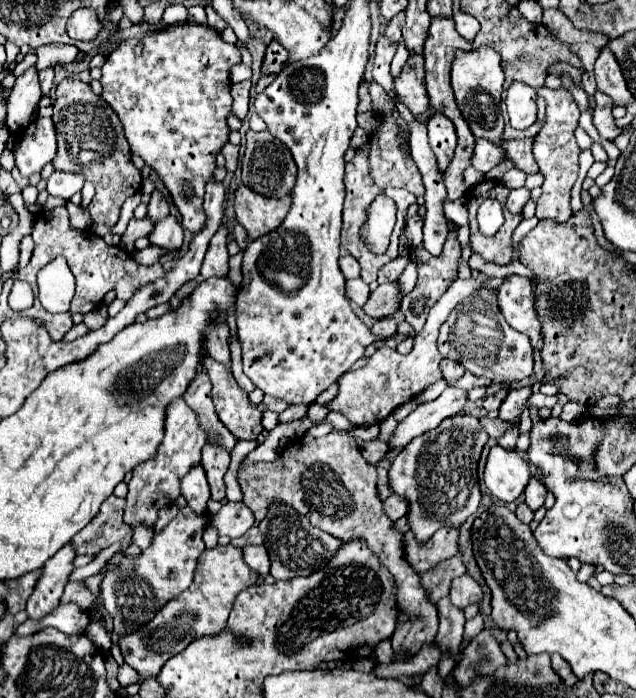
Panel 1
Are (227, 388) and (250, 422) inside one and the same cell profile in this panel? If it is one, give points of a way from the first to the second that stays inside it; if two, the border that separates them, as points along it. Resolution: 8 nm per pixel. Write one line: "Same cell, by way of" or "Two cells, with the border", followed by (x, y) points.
Same cell, by way of (249, 422)

